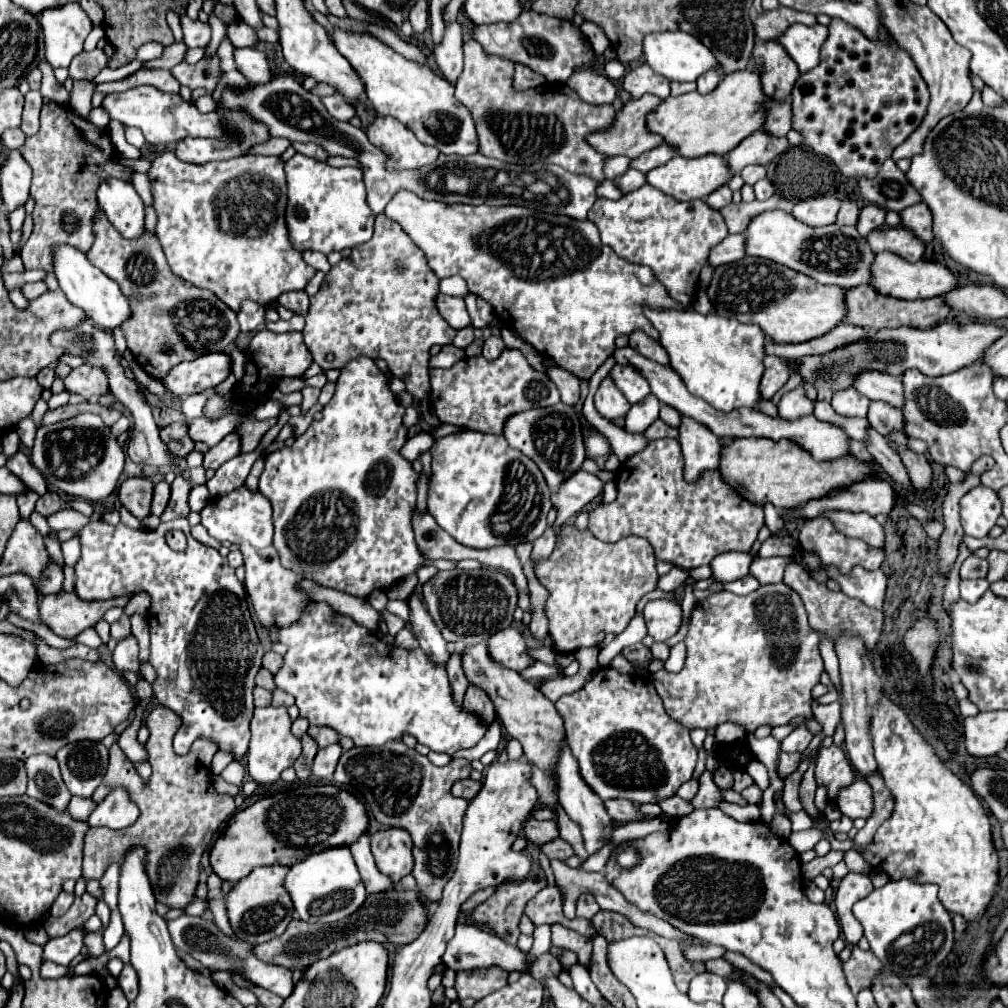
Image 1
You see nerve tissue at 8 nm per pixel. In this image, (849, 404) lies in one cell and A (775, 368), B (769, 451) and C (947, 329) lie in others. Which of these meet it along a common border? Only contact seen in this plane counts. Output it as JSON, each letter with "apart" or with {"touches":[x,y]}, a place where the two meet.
{"A":"apart","B":"apart","C":{"touches":[837,390]}}

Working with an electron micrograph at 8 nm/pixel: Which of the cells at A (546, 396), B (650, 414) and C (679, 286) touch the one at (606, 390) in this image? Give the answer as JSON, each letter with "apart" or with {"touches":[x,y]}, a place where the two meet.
{"A":"apart","B":{"touches":[626,413]},"C":"apart"}

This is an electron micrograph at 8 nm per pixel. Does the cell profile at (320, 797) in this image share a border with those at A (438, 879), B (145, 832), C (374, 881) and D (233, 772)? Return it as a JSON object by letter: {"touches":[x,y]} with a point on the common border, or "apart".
{"A":{"touches":[354,794]},"B":{"touches":[224,825]},"C":{"touches":[357,839]},"D":"apart"}

